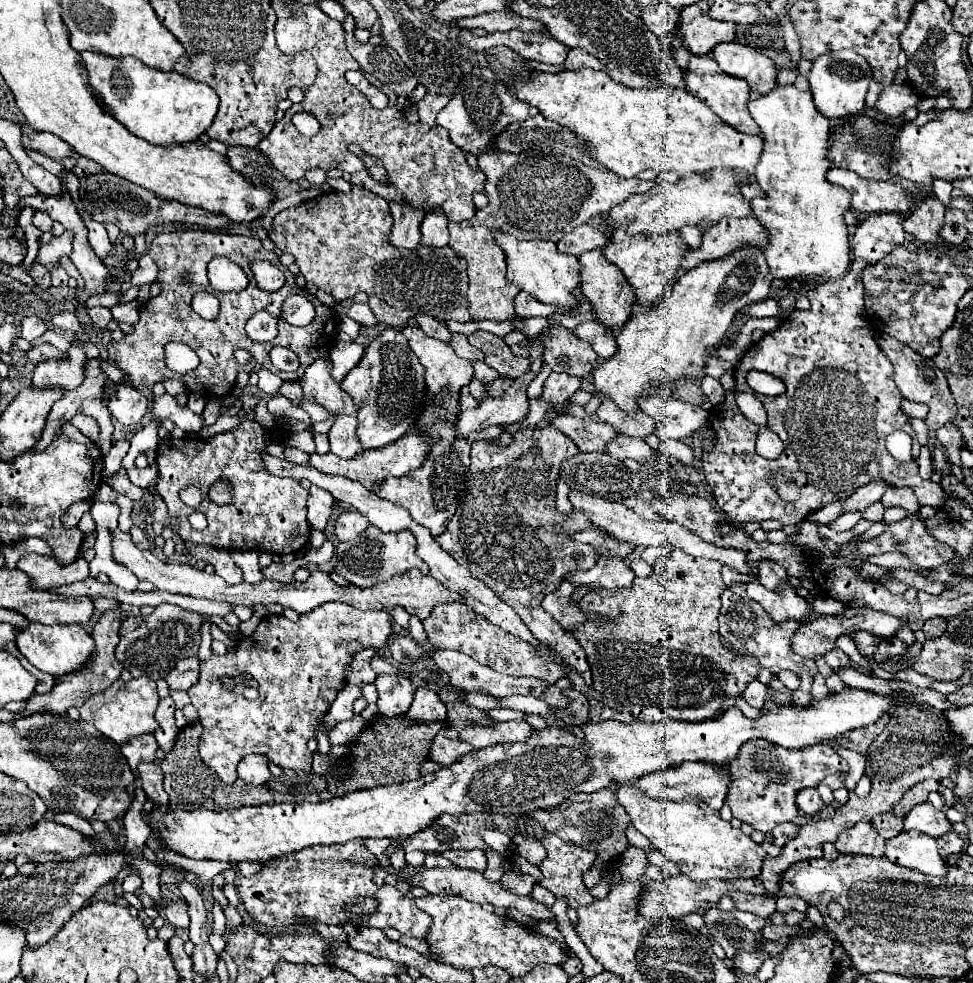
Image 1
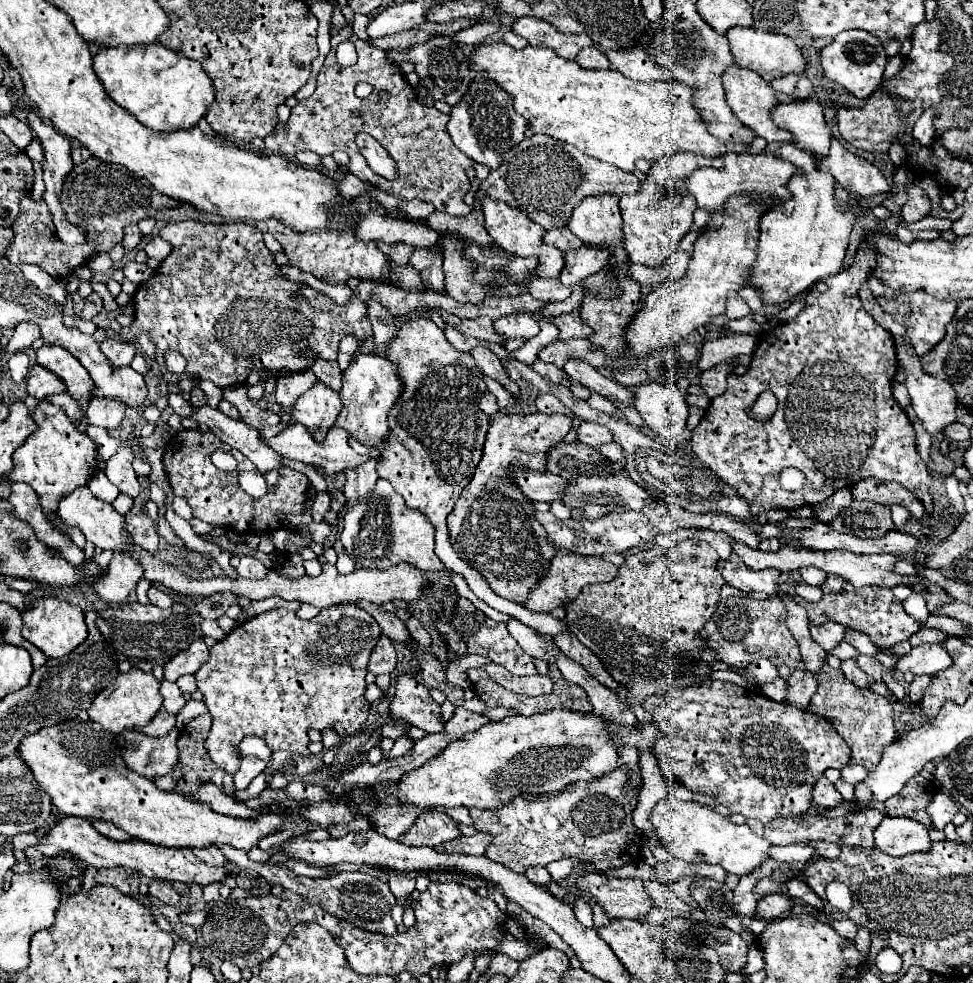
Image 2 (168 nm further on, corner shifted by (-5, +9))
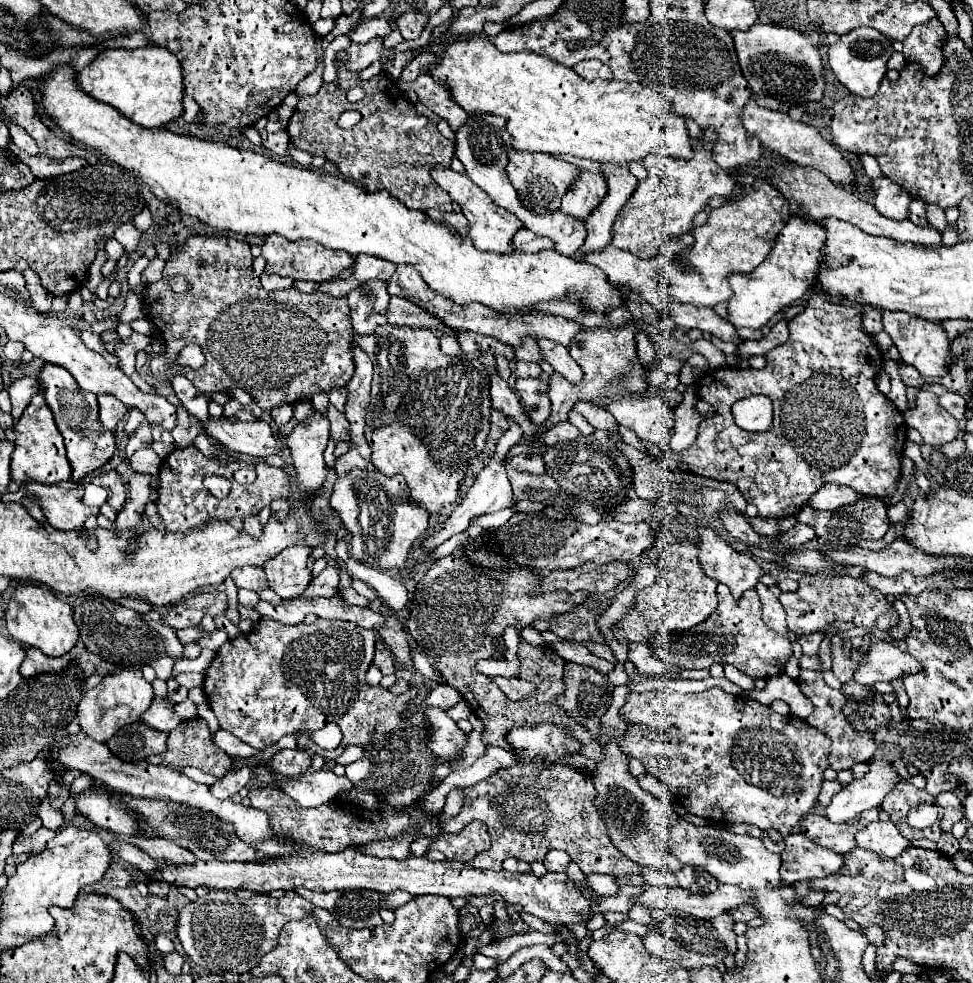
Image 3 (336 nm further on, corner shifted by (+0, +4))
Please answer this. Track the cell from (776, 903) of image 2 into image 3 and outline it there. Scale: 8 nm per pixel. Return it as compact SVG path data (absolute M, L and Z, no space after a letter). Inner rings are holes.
M743 903L743 905L737 905L737 907L733 907L731 911L727 911L735 921L749 921L749 919L753 919L753 917L757 917L757 909L753 907L753 905L749 905L749 903Z

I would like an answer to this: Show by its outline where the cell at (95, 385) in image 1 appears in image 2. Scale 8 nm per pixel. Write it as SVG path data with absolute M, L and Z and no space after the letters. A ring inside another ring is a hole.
M104 340L100 346L102 354L108 358L112 368L120 368L120 366L128 366L136 354L134 344L126 344L126 342L116 342L116 340Z

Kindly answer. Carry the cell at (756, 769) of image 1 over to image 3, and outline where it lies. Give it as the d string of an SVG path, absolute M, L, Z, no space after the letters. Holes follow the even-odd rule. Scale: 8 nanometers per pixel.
M723 689L703 693L629 693L619 715L631 727L619 742L621 751L637 757L647 773L655 775L689 813L717 823L747 823L759 829L775 829L787 837L817 803L823 771L829 767L829 737L821 735L795 715L779 715L757 701L729 695Z

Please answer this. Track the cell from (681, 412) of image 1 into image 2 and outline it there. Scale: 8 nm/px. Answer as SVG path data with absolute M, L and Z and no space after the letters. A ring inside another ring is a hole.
M674 384L636 386L638 406L634 406L644 422L664 438L680 436L686 428L688 406Z

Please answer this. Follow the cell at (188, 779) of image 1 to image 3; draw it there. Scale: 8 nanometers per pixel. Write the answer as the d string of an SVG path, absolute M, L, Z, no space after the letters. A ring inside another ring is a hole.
M193 717L189 721L183 721L181 727L175 727L171 733L169 733L169 739L167 739L167 751L165 753L151 755L146 758L148 763L154 765L162 765L162 761L165 761L171 766L176 766L179 769L183 769L187 766L198 766L207 771L207 773L213 773L217 775L219 779L225 777L225 773L231 769L233 765L233 759L221 751L213 741L211 741L211 733L209 733L209 727L207 727L207 721L201 719L201 717Z

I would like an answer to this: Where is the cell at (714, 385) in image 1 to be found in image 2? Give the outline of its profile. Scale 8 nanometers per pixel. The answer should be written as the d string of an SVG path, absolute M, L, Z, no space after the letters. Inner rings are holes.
M730 362L716 364L716 366L712 366L712 368L702 372L700 386L706 390L706 394L710 398L716 398L716 396L726 392L726 378L728 378L730 372L732 372L732 364Z

